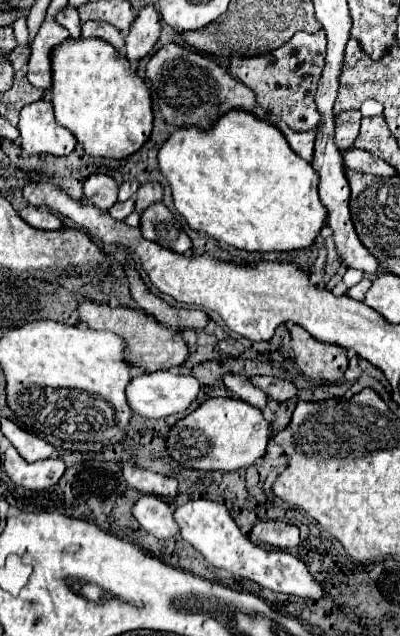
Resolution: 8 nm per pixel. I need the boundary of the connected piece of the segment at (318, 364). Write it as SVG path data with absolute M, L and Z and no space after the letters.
M287 324L287 328L293 340L295 362L305 376L331 384L343 378L349 366L345 348L335 348L333 344L319 344L319 340L313 340L313 336L297 324Z

